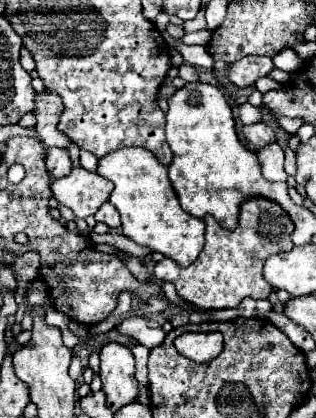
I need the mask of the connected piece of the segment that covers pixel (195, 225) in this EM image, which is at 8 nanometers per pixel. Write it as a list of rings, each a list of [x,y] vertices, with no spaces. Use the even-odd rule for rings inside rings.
[[[141,147],[117,149],[99,159],[97,173],[115,185],[115,193],[111,193],[109,201],[121,213],[121,233],[125,237],[151,251],[163,253],[167,259],[177,261],[179,267],[189,267],[189,263],[199,257],[205,245],[205,223],[181,209],[167,177],[167,167],[163,167],[155,155]]]

